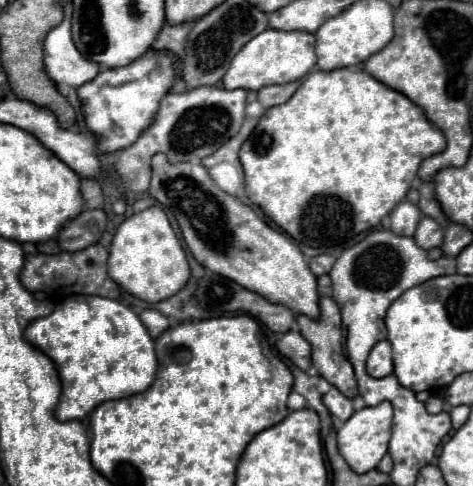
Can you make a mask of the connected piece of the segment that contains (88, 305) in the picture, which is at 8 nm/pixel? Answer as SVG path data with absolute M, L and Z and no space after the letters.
M84 294L70 296L50 316L34 320L26 328L24 340L30 342L40 352L44 352L58 370L62 382L62 396L54 410L58 420L80 420L106 400L118 400L144 392L156 376L158 364L156 364L154 342L132 307L124 306L122 301L102 296L84 296Z

